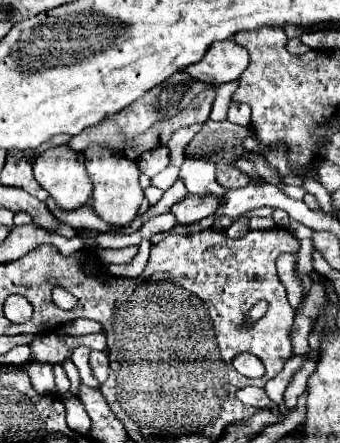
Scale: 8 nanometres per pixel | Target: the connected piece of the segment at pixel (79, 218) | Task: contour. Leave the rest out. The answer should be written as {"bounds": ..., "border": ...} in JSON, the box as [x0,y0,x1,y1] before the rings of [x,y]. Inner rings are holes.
{"bounds":[47,197,117,233],"border":[[[49,197],[49,199],[47,199],[47,207],[51,209],[51,213],[53,213],[59,221],[65,221],[65,223],[69,223],[69,225],[75,227],[75,229],[93,229],[93,231],[99,231],[99,233],[117,229],[115,225],[103,221],[89,205],[87,205],[87,207],[81,207],[79,211],[61,211],[61,209],[57,207],[57,203],[53,203],[53,199]]]}

